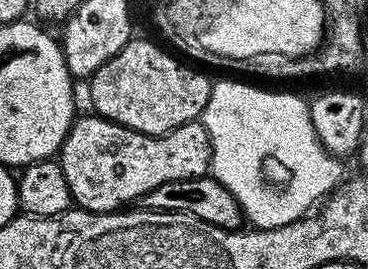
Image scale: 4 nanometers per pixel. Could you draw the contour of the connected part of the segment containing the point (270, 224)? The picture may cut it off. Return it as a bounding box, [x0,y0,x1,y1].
[201,83,345,229]

